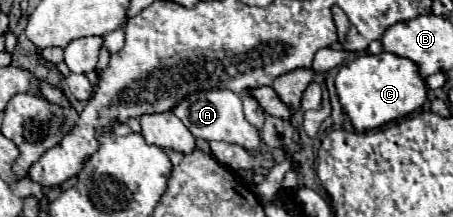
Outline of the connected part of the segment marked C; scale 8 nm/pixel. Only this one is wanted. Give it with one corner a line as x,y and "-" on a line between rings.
386,51
380,55
362,55
340,67
336,75
336,89
340,103
356,131
376,129
388,121
410,115
424,105
428,95
428,87
420,77
418,65
406,57
398,57

